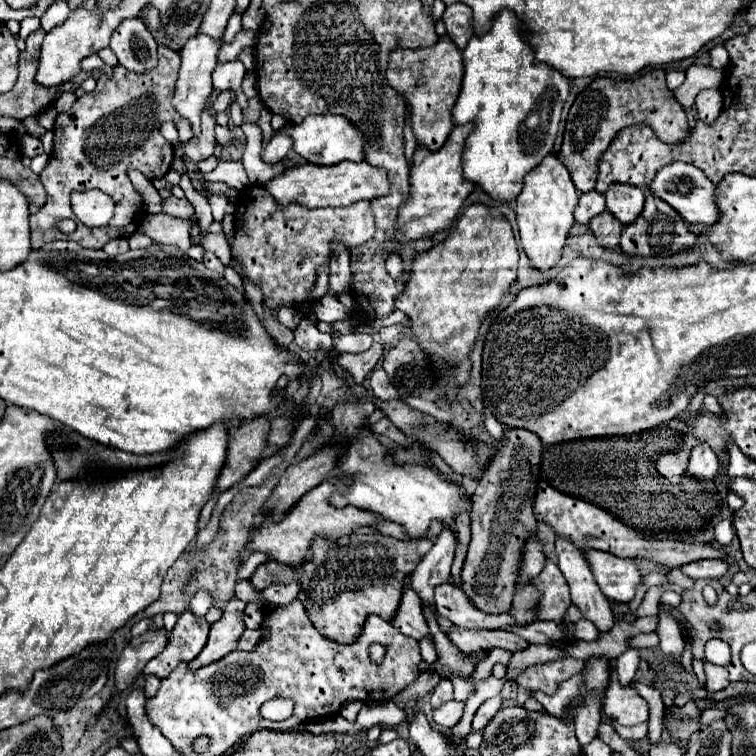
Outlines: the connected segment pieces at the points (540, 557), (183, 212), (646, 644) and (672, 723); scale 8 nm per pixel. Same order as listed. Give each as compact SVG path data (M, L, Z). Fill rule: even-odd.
M537 538L527 540L525 552L523 552L523 566L521 566L521 582L531 580L533 576L537 576L541 572L545 564L545 554L543 554L543 546Z
M169 196L163 200L161 204L163 212L169 214L169 216L175 216L175 218L185 218L185 216L193 216L193 206L187 198L175 198L175 196Z
M657 632L635 634L635 636L629 638L629 646L635 646L635 648L655 648L655 646L659 646L659 636L657 636Z
M687 702L683 708L669 710L665 714L665 728L669 730L671 738L679 744L687 744L695 732L701 730L699 726L699 708L695 702Z

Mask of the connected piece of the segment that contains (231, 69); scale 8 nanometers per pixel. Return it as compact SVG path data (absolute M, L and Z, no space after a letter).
M233 60L233 62L225 62L225 64L217 64L215 68L215 90L235 90L237 102L242 110L247 108L248 99L241 90L241 80L245 76L245 66L241 60Z

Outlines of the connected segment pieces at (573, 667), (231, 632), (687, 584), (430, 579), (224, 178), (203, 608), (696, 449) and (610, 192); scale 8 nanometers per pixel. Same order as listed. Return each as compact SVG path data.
M561 656L559 660L535 664L527 670L519 672L513 682L517 686L527 688L529 692L543 692L543 694L555 694L559 684L569 680L573 674L577 674L583 668L583 660L577 660L573 656Z
M229 602L229 606L223 610L221 620L217 620L215 624L211 624L211 632L209 632L209 640L205 644L205 648L199 652L199 656L189 662L191 668L201 668L205 664L211 664L213 660L219 660L221 656L229 654L231 650L235 650L237 638L243 634L245 624L243 624L243 606Z
M675 568L675 570L669 570L669 572L667 572L667 582L669 582L669 584L673 584L673 586L681 586L683 590L687 590L687 588L691 588L691 586L693 586L693 580L685 578L685 576L683 576L683 572L681 572L679 568Z
M445 526L429 554L419 562L415 574L411 574L411 586L425 604L433 604L433 588L447 582L455 558L455 546L457 536L449 526Z
M218 160L217 167L212 172L203 174L203 179L209 182L224 182L238 191L250 185L242 160Z
M199 590L199 592L193 596L193 600L191 600L191 612L193 612L195 616L205 616L209 608L211 608L211 598L209 598L209 594L207 594L205 590Z
M699 442L691 450L689 468L687 474L693 474L695 478L713 478L719 472L719 456L711 450L709 444Z
M617 182L607 188L605 198L607 198L607 210L623 224L633 222L641 214L645 202L641 188L635 188L631 184L617 184Z

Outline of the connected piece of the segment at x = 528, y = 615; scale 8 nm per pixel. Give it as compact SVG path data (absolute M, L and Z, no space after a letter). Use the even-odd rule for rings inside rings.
M519 586L513 598L513 604L509 608L509 616L513 616L517 622L535 622L535 614L533 614L533 606L539 600L539 592L533 586Z

